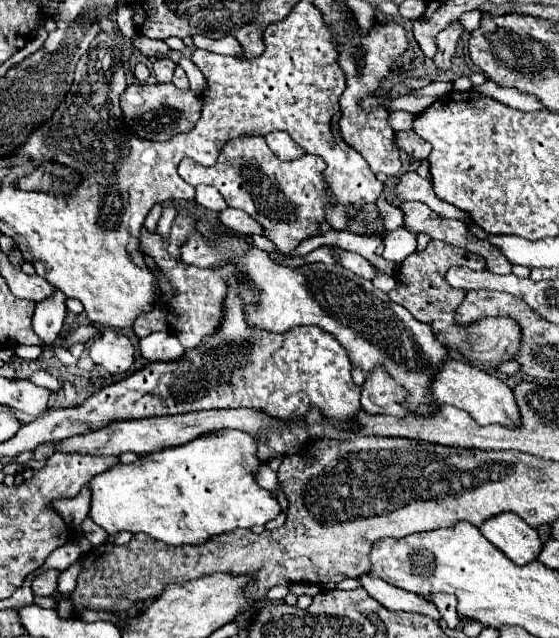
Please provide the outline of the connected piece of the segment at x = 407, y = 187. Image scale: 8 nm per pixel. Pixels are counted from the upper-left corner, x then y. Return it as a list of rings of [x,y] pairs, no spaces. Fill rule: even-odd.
[[[404,173],[396,187],[394,187],[394,197],[398,201],[424,201],[432,211],[436,211],[440,217],[446,219],[458,219],[464,225],[472,225],[474,221],[460,209],[456,209],[454,205],[444,203],[442,199],[438,199],[432,191],[432,183],[430,179],[422,179],[416,173]]]

